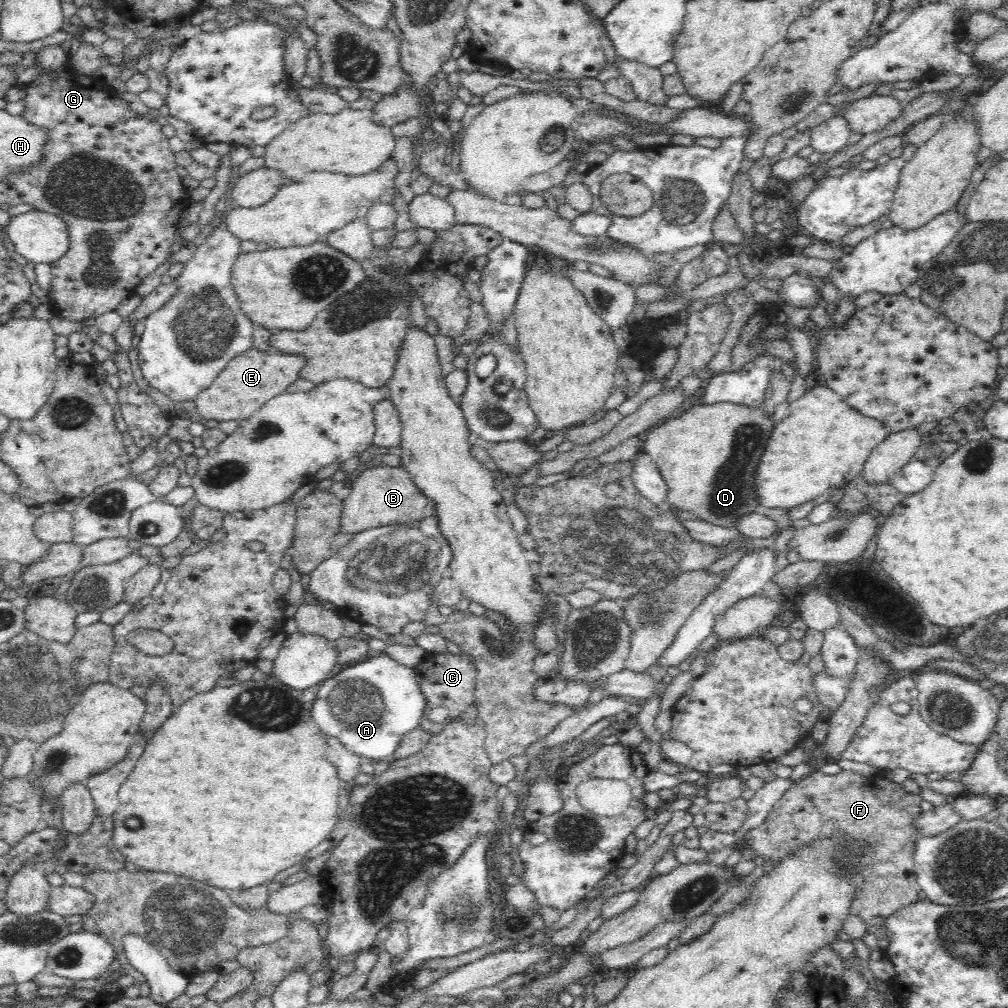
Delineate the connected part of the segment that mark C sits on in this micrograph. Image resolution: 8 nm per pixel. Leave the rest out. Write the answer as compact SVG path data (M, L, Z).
M448 651L446 653L427 653L423 661L413 667L413 671L427 701L427 710L421 726L428 735L440 735L444 728L447 728L447 721L442 724L434 724L428 720L428 714L435 707L446 707L450 711L450 721L454 721L475 704L477 670L469 654L454 655Z

